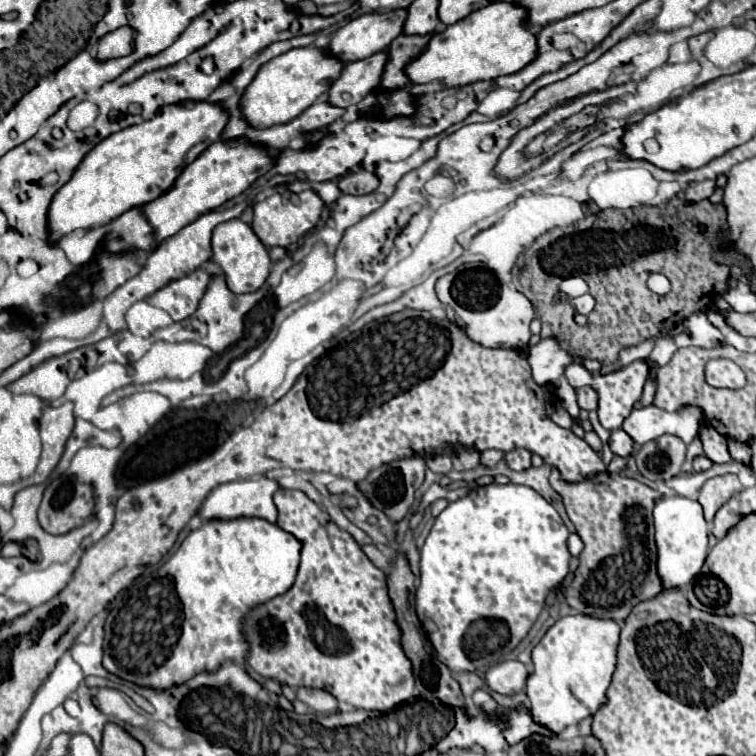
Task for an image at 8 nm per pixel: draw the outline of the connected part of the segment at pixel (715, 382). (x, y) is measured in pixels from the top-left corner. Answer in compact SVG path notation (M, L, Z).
M710 359L704 375L706 383L716 389L740 389L746 385L744 371L730 359Z

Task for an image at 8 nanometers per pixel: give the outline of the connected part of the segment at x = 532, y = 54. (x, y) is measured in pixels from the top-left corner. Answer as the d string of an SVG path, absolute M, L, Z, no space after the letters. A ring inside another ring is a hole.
M506 1L490 3L488 7L464 17L460 23L448 25L444 31L436 33L430 39L426 51L408 63L408 79L412 83L442 79L446 87L462 87L474 81L490 81L516 73L536 59L536 35L528 31L526 21L528 9Z

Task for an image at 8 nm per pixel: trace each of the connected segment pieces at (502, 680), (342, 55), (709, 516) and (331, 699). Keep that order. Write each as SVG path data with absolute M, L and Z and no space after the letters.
M502 661L486 671L486 683L492 691L502 695L516 695L526 687L528 667L520 661Z
M394 9L388 13L368 13L352 19L334 33L328 49L344 63L366 59L388 49L388 43L392 43L392 39L404 31L406 17L406 9Z
M722 475L714 477L704 483L698 495L698 503L704 509L704 519L710 523L716 515L716 511L736 493L736 489L742 489L736 475Z
M300 687L300 689L296 689L296 695L314 713L322 713L322 715L338 713L338 699L332 693L324 691L324 689L306 689L306 687Z

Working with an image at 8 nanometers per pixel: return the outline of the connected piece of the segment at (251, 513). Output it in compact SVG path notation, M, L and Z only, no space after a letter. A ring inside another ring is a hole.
M262 475L258 481L230 481L224 485L218 485L202 503L200 517L204 519L234 519L234 517L262 517L270 523L276 523L278 511L274 505L274 493L280 489L276 479L270 479L268 475Z

